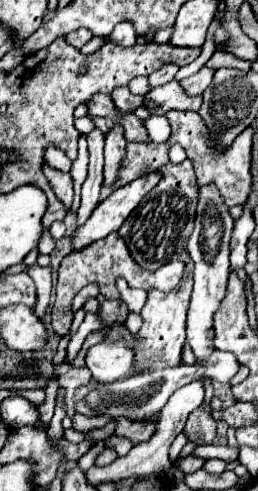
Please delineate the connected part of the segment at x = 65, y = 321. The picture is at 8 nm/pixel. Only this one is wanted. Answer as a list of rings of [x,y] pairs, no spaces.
[[[114,232],[114,234],[108,234],[104,240],[98,240],[90,246],[86,246],[84,250],[78,250],[78,252],[72,252],[68,254],[62,264],[60,264],[60,270],[58,270],[58,284],[56,284],[56,302],[54,302],[54,308],[52,308],[52,330],[56,332],[56,336],[64,338],[70,334],[70,324],[72,324],[72,318],[74,318],[74,312],[72,312],[72,300],[74,296],[78,294],[80,288],[84,288],[86,284],[90,282],[96,282],[100,292],[104,294],[104,298],[108,300],[114,300],[114,298],[120,298],[118,290],[116,290],[116,278],[122,276],[130,288],[146,288],[146,290],[174,290],[182,278],[182,270],[184,270],[184,264],[174,260],[174,262],[168,262],[164,264],[162,268],[158,268],[156,272],[150,272],[150,270],[144,270],[140,268],[134,258],[128,254],[128,248],[124,244],[124,240]]]

